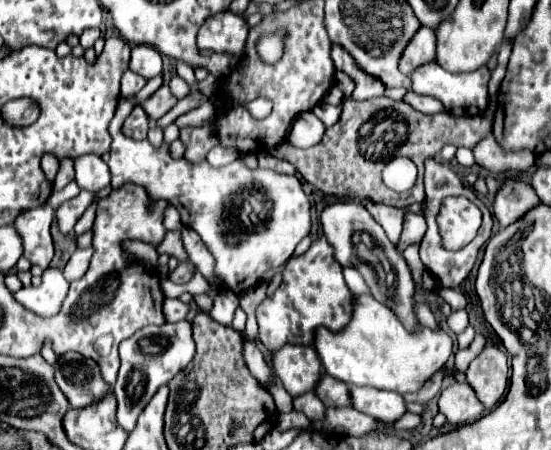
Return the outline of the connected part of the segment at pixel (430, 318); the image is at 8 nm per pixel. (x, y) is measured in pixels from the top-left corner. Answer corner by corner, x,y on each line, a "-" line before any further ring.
426,303
416,305
416,315
418,315
420,323
426,325
428,329
438,329
438,323
436,323
436,319
434,319
434,315
432,315
432,311
430,311
430,307

